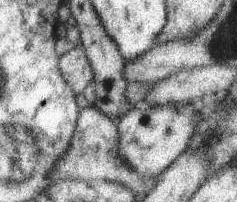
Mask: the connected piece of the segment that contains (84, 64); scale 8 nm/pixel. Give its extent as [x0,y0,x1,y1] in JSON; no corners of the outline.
[60,44,94,95]

